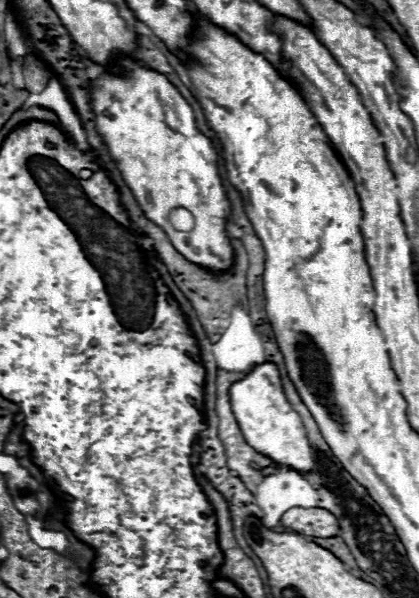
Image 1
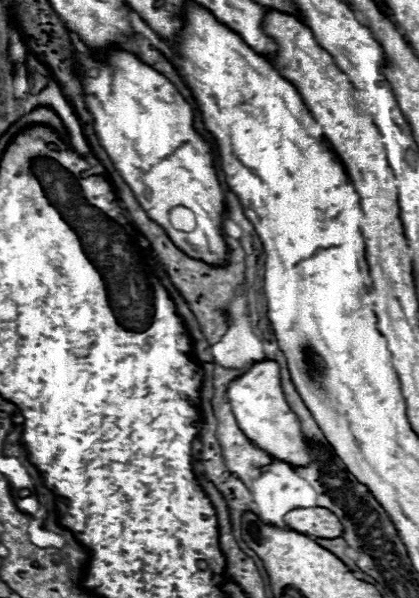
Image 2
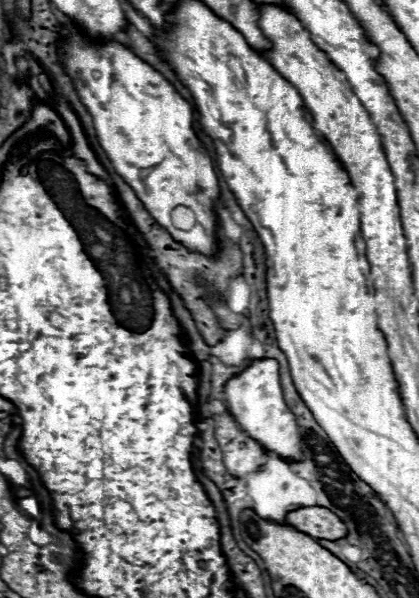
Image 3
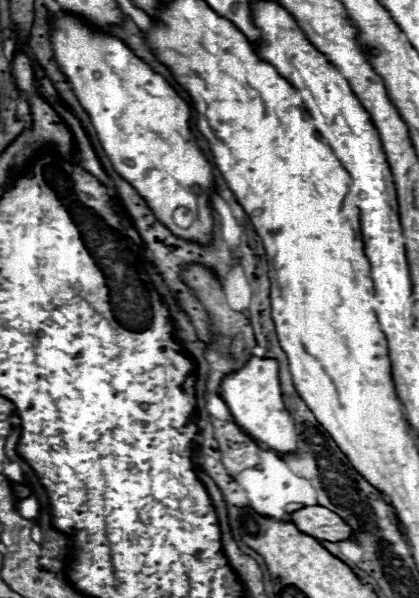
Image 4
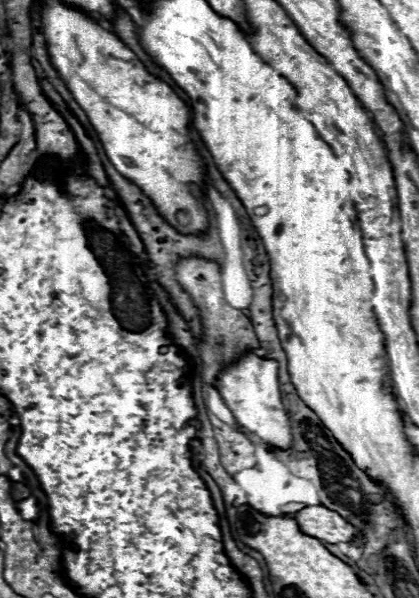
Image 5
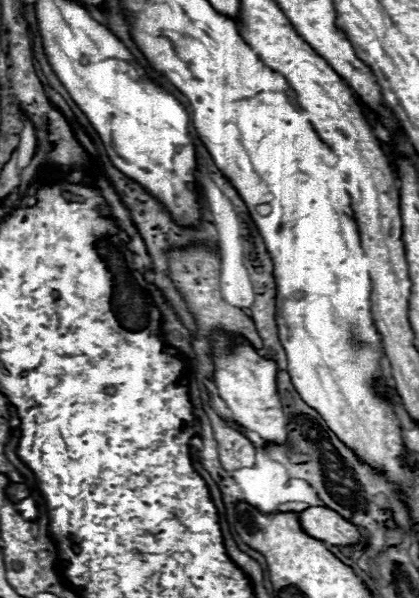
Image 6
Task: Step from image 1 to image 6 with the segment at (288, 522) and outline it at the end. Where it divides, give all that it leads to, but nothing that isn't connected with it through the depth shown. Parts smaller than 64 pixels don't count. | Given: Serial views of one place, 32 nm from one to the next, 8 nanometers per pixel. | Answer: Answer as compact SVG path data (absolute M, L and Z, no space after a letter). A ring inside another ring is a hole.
M310 506L300 512L298 516L302 530L318 538L326 544L358 544L362 542L362 534L356 526L352 526L348 520L344 520L340 514L336 514L330 508L324 506Z

